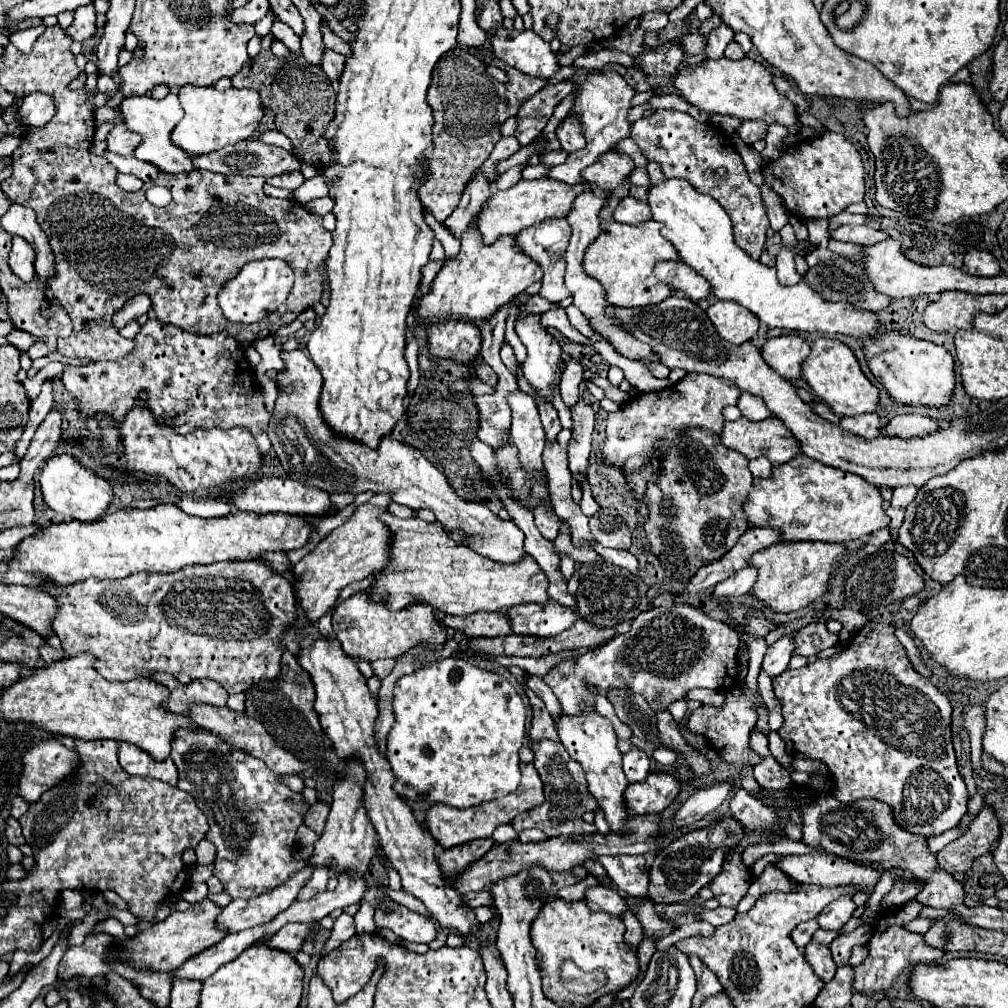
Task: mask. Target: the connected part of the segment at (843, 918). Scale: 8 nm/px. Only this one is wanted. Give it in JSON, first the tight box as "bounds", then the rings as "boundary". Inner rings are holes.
{"bounds":[817,896,855,930],"boundary":[[[841,896],[823,908],[823,912],[817,916],[817,922],[825,930],[841,930],[843,924],[853,916],[853,912],[855,902],[851,900],[851,896]]]}

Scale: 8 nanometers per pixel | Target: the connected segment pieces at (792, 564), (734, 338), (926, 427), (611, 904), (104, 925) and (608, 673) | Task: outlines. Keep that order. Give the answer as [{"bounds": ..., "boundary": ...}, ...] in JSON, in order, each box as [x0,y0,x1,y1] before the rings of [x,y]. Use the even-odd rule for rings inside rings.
[{"bounds":[749,542,843,612],"boundary":[[[781,542],[769,546],[767,550],[753,554],[749,560],[749,566],[759,570],[751,594],[773,612],[795,612],[827,592],[829,576],[843,554],[843,544],[827,542]]]},{"bounds":[707,300,759,344],"boundary":[[[717,300],[707,308],[707,316],[713,322],[717,334],[731,344],[749,342],[759,330],[759,320],[755,314],[735,302]]]},{"bounds":[883,414,941,438],"boundary":[[[905,414],[889,420],[887,426],[883,428],[883,434],[897,436],[897,438],[921,438],[921,434],[931,434],[939,428],[941,424],[933,418],[919,416],[919,414]]]},{"bounds":[583,884,627,918],"boundary":[[[603,884],[591,886],[591,890],[585,890],[583,898],[591,910],[605,910],[619,918],[621,918],[621,912],[627,908],[627,902],[615,890],[607,888]]]},{"bounds":[93,918,127,940],"boundary":[[[109,918],[97,923],[93,927],[93,930],[97,930],[98,932],[107,932],[116,938],[120,938],[121,940],[127,938],[127,935],[124,932],[124,925],[115,918]]]},{"bounds":[543,604,739,714],"boundary":[[[671,604],[661,608],[651,608],[641,612],[627,634],[615,636],[609,644],[599,646],[579,658],[563,660],[559,666],[551,668],[551,672],[543,678],[545,684],[555,692],[557,700],[561,702],[563,712],[579,714],[581,710],[593,708],[595,698],[585,688],[585,682],[595,684],[601,694],[607,694],[611,688],[629,688],[633,692],[643,694],[653,710],[663,710],[675,700],[683,700],[691,688],[713,688],[721,690],[727,684],[733,686],[737,678],[737,650],[739,650],[739,636],[721,620],[709,618],[703,610],[687,606],[687,604]]]}]

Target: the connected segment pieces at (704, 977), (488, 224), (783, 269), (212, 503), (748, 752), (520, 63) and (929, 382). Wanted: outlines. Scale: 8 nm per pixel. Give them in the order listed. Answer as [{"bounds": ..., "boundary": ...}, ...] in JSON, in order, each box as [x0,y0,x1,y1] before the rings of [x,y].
[{"bounds":[689,956,723,1006],"boundary":[[[689,956],[689,962],[697,976],[697,992],[693,996],[693,1006],[701,1006],[703,998],[717,994],[719,990],[723,990],[723,986],[719,986],[719,980],[715,978],[715,974],[711,970],[707,970],[707,966],[703,966],[703,962],[699,962],[699,958]]]},{"bounds":[477,178,585,244],"boundary":[[[553,178],[521,180],[505,192],[497,192],[489,198],[489,204],[477,214],[477,228],[485,236],[485,244],[493,244],[503,234],[519,234],[519,230],[543,222],[547,218],[565,218],[571,212],[575,198],[585,192],[585,184],[565,184]]]},{"bounds":[776,248,801,286],"boundary":[[[781,248],[776,257],[777,276],[779,276],[779,280],[781,280],[783,284],[787,284],[787,286],[797,284],[797,282],[801,280],[801,278],[799,278],[799,274],[797,274],[797,270],[795,270],[793,256],[795,256],[795,254],[793,254],[791,250]]]},{"bounds":[171,498,235,518],"boundary":[[[181,498],[179,502],[171,502],[177,508],[181,508],[185,514],[191,516],[199,516],[199,518],[221,518],[221,516],[229,516],[235,512],[235,508],[231,508],[229,502],[221,502],[221,500],[213,500],[213,498],[201,498],[201,500],[193,500],[193,498]]]},{"bounds":[685,686,761,764],"boundary":[[[735,686],[733,692],[725,692],[725,704],[721,708],[715,706],[699,706],[689,716],[685,728],[691,734],[703,736],[705,744],[717,752],[717,758],[727,764],[757,764],[761,758],[749,748],[749,734],[757,724],[757,710],[755,704],[745,696],[741,686]]]},{"bounds":[491,28,559,78],"boundary":[[[499,28],[499,30],[491,32],[491,48],[493,48],[493,56],[495,58],[503,60],[507,66],[513,66],[513,68],[517,68],[517,70],[521,70],[523,74],[529,74],[529,76],[551,78],[559,70],[557,54],[553,54],[549,44],[543,42],[543,38],[539,38],[533,30],[517,32],[515,28],[513,30]]]},{"bounds":[863,332,955,408],"boundary":[[[885,332],[879,340],[865,342],[863,350],[873,376],[883,384],[895,402],[927,408],[941,408],[951,402],[955,388],[955,370],[953,358],[943,346],[927,340],[917,340],[901,332]]]}]

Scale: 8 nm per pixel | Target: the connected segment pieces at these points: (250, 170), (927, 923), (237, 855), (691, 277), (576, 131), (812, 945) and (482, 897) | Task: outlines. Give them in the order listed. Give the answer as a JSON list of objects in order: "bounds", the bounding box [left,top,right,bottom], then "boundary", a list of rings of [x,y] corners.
[{"bounds":[193,140,299,178],"boundary":[[[243,140],[243,142],[237,142],[233,146],[225,146],[221,150],[215,150],[211,154],[195,156],[193,164],[195,164],[195,168],[209,170],[209,172],[243,174],[243,176],[251,174],[251,176],[263,176],[263,178],[271,178],[277,174],[299,170],[299,160],[293,154],[289,154],[287,150],[281,150],[277,146],[271,146],[271,144],[263,144],[259,140]]]},{"bounds":[905,918,934,934],"boundary":[[[916,918],[913,921],[908,922],[905,925],[905,928],[911,932],[925,934],[931,927],[931,922],[933,922],[933,920],[934,919]]]},{"bounds":[171,728,309,898],"boundary":[[[203,728],[177,730],[175,742],[171,742],[171,758],[179,770],[177,788],[193,794],[197,806],[209,820],[209,832],[205,838],[217,848],[215,876],[223,882],[229,896],[251,898],[263,892],[271,892],[283,884],[291,872],[307,866],[305,860],[295,858],[295,832],[303,824],[303,816],[309,810],[309,804],[301,794],[283,786],[279,782],[279,774],[273,774],[265,762],[259,762],[259,758],[251,758],[249,754],[227,746],[217,734],[211,734]]]},{"bounds":[655,260,711,302],"boundary":[[[683,260],[679,262],[659,262],[655,266],[655,276],[669,284],[675,290],[685,292],[687,298],[693,302],[699,302],[703,298],[711,298],[711,286],[699,276],[691,266],[687,266]]]},{"bounds":[557,116,585,152],"boundary":[[[569,116],[561,122],[561,126],[557,128],[557,138],[561,142],[561,148],[565,152],[575,152],[581,150],[585,146],[585,136],[581,132],[581,122],[575,116]]]},{"bounds":[805,942,835,982],"boundary":[[[809,942],[809,944],[805,946],[805,958],[807,958],[807,962],[813,966],[815,974],[817,974],[821,980],[829,982],[829,980],[833,978],[833,974],[835,974],[835,964],[833,964],[833,958],[831,958],[829,946],[817,944],[817,942]]]},{"bounds":[463,892,493,908],"boundary":[[[477,892],[477,894],[467,894],[463,896],[463,906],[467,908],[479,908],[479,906],[489,906],[493,902],[489,892]]]}]

